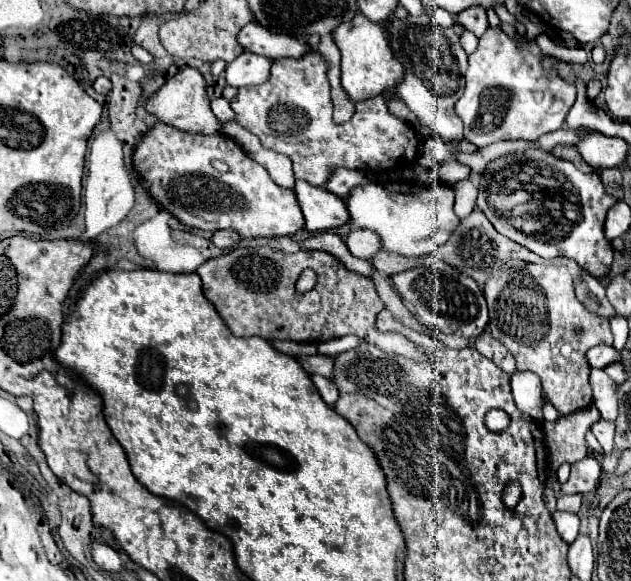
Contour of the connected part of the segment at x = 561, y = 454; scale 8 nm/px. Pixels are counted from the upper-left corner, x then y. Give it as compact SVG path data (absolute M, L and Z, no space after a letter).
M595 405L571 415L561 415L555 423L545 423L545 447L549 453L551 469L559 469L561 463L573 465L585 457L585 431L591 429L601 415Z

